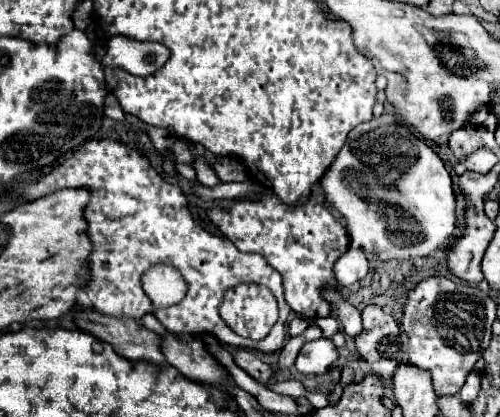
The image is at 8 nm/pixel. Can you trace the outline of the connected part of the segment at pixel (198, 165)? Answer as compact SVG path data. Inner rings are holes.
M196 158L194 170L196 170L196 178L198 178L200 184L204 184L204 186L218 186L218 184L220 184L220 178L218 178L216 172L206 164L204 158Z

